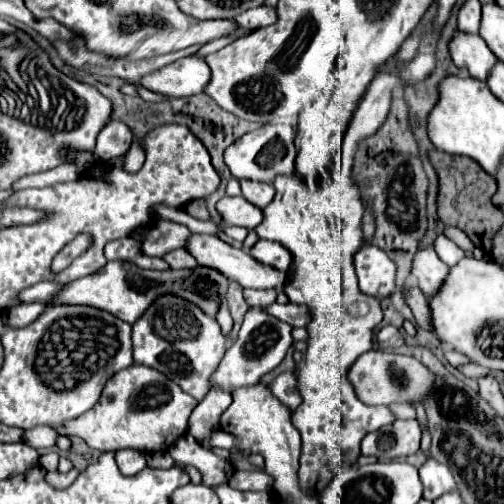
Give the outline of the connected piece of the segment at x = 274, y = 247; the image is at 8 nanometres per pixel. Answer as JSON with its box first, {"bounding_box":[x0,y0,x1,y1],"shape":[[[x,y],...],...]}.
{"bounding_box":[251,240,291,270],"shape":[[[259,240],[253,248],[251,248],[251,256],[263,264],[269,264],[273,268],[279,270],[287,270],[291,266],[291,252],[287,252],[287,248],[279,242],[273,240]]]}

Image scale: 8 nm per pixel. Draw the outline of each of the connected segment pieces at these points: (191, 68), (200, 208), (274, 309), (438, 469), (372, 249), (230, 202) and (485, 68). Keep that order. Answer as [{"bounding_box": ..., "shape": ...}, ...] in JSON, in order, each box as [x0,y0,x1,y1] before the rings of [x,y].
[{"bounding_box":[141,56,211,98],"shape":[[[187,56],[179,58],[169,66],[163,66],[159,72],[153,72],[151,76],[145,76],[141,84],[147,90],[165,94],[167,98],[181,98],[201,94],[209,80],[211,68],[205,62],[205,58]]]},{"bounding_box":[185,200,211,220],"shape":[[[195,200],[195,202],[191,202],[191,204],[185,208],[185,212],[191,214],[193,218],[197,218],[197,220],[211,220],[211,214],[209,214],[209,210],[207,210],[205,200]]]},{"bounding_box":[267,302,311,328],"shape":[[[287,302],[287,304],[271,304],[267,306],[267,312],[271,312],[271,316],[291,324],[293,328],[301,328],[301,326],[307,326],[311,322],[311,312],[309,308],[301,306],[301,304],[295,304],[295,302]]]},{"bounding_box":[419,458,455,500],"shape":[[[427,458],[427,462],[419,468],[419,476],[425,486],[423,498],[427,498],[427,500],[435,500],[435,496],[441,496],[443,492],[455,488],[455,480],[453,480],[449,468],[445,464],[437,462],[435,458]]]},{"bounding_box":[355,246,397,296],"shape":[[[361,246],[355,254],[359,288],[367,296],[391,296],[397,290],[397,264],[377,246]]]},{"bounding_box":[217,196,263,228],"shape":[[[225,196],[217,202],[217,210],[225,224],[243,226],[243,228],[255,228],[263,222],[263,210],[255,204],[251,204],[243,196]]]},{"bounding_box":[449,32,497,82],"shape":[[[457,32],[449,44],[449,52],[453,64],[467,72],[471,78],[485,82],[497,64],[497,56],[489,50],[487,42],[481,36],[467,36],[465,32]]]}]

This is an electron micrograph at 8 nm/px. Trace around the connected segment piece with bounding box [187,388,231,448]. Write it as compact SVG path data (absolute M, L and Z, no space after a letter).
M211 388L203 398L203 402L195 406L189 418L187 434L191 434L205 448L209 436L219 428L221 414L227 410L229 404L231 404L231 392L223 388Z

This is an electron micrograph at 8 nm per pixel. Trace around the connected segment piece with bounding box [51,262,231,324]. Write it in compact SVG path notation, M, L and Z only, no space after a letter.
M109 262L99 272L79 278L71 284L65 284L63 292L59 292L59 296L55 296L55 300L51 300L51 302L55 302L55 304L61 304L61 302L87 304L87 306L103 308L103 310L119 316L121 320L135 324L159 296L175 294L187 302L193 302L207 316L215 318L221 302L227 300L229 284L231 282L227 276L223 276L215 268L207 268L201 264L197 264L191 270L171 270L169 268L169 270L161 272L161 270L141 270L131 262Z

